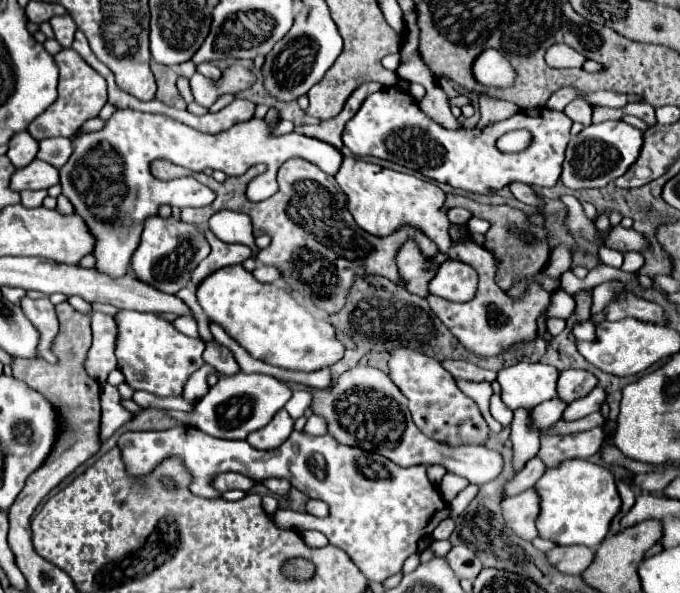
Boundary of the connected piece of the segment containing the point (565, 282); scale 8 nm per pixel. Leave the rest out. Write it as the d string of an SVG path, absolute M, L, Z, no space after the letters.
M571 270L566 271L561 277L561 288L570 295L589 288L590 276L584 279L577 278Z

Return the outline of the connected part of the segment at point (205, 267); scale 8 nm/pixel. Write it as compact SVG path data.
M204 229L206 239L210 241L210 255L200 261L200 265L194 269L192 273L192 283L198 285L204 277L208 277L210 273L214 273L216 269L228 267L228 265L240 265L246 259L252 257L252 249L248 245L240 245L240 243L224 243L220 241L210 229Z

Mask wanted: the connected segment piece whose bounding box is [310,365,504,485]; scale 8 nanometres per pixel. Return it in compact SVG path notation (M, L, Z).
M356 365L354 369L346 371L338 377L336 387L332 393L324 389L310 389L314 393L312 409L316 415L328 419L330 435L338 437L338 441L346 445L358 445L360 449L380 453L394 461L400 467L412 465L444 465L450 473L466 477L470 483L488 483L500 475L504 467L504 459L498 451L488 449L486 445L464 445L464 447L450 447L438 441L428 439L412 421L408 411L408 399L398 391L392 379L368 365Z

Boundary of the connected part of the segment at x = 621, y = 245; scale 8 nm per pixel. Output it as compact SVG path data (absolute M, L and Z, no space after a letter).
M614 227L606 239L604 239L604 245L608 249L614 249L614 251L620 251L620 253L628 253L628 251L642 251L644 247L648 247L646 239L636 233L634 229L624 229L624 227Z

